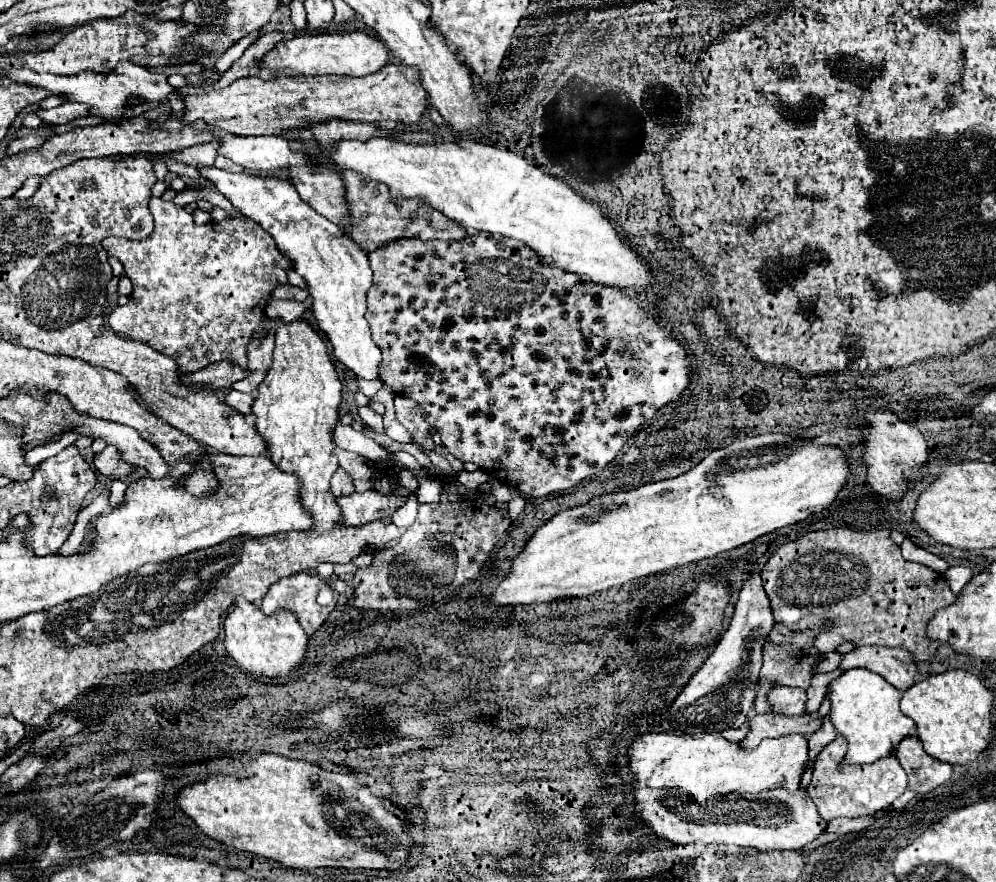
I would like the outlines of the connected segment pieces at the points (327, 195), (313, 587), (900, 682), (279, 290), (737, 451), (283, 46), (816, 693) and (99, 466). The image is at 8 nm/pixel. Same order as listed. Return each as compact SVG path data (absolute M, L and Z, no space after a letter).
M302 166L292 168L290 176L300 198L318 214L324 214L324 218L340 228L352 224L350 208L346 202L346 188L336 172L324 166Z
M298 572L292 574L288 578L278 580L276 584L272 584L272 588L266 592L266 596L260 602L260 608L264 614L272 614L278 608L288 608L298 616L298 622L302 624L302 628L306 630L306 634L314 634L318 630L318 626L326 620L326 616L334 610L338 602L338 592L332 590L318 574L312 572Z
M858 646L842 656L838 670L866 668L880 674L892 686L906 690L912 686L916 676L916 664L912 654L904 648L882 648L882 646Z
M290 284L276 286L272 296L274 298L284 298L284 300L298 300L298 302L306 302L308 300L308 292L306 290L298 288L298 286L290 286Z
M762 434L738 440L730 446L712 450L686 474L670 480L652 482L630 492L612 492L594 496L590 502L568 508L538 526L532 538L514 556L508 576L494 590L494 604L544 604L558 598L580 598L622 586L636 578L684 566L720 552L738 548L762 534L774 532L788 524L800 522L814 512L824 510L846 484L846 456L834 446L798 446L788 450L786 444L800 440L796 434Z
M364 32L348 34L300 34L278 42L260 62L260 78L274 80L280 76L316 76L316 74L346 74L366 76L380 70L388 62L388 50L380 40Z
M834 670L834 672L828 672L828 674L814 674L814 676L812 676L812 684L810 684L810 688L806 690L806 694L808 694L808 714L812 714L812 712L818 710L820 702L824 700L828 682L834 680L838 674L842 674L842 672Z
M106 446L102 452L98 452L94 456L94 468L98 474L102 474L106 478L118 478L132 470L132 466L112 446Z

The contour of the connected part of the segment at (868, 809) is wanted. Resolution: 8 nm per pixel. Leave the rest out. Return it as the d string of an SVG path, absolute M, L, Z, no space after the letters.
M838 735L835 740L822 748L822 752L816 756L814 762L808 794L812 796L812 802L816 804L820 816L826 822L834 818L858 818L874 814L876 810L890 806L906 790L906 772L896 756L886 756L882 760L864 766L844 766L838 770L840 760L846 751L846 739Z

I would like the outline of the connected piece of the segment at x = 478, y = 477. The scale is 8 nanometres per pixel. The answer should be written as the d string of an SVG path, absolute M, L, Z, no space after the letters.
M462 470L460 474L458 474L458 480L466 486L466 488L478 488L478 484L480 482L486 482L490 476L484 472L484 470L476 470L476 472L466 472L466 470Z

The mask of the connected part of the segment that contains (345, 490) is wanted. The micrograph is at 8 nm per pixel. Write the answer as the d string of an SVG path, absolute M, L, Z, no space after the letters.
M338 468L336 474L332 476L332 494L334 496L348 496L354 492L354 482L352 478L346 474L346 470Z

